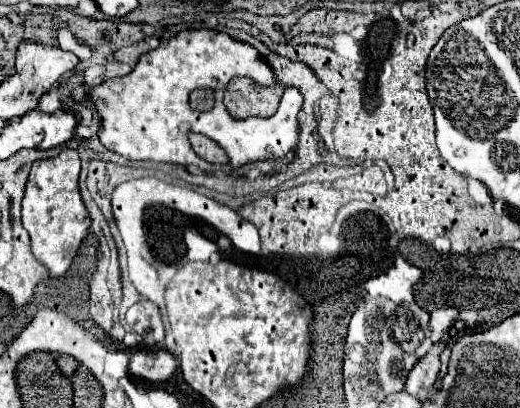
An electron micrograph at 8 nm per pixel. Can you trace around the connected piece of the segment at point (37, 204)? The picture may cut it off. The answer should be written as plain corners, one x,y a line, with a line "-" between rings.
64,148
56,158
36,160
26,182
22,198
22,224
30,234
32,254
48,268
52,276
62,276
70,268
90,228
90,216
78,192
78,174
78,152

